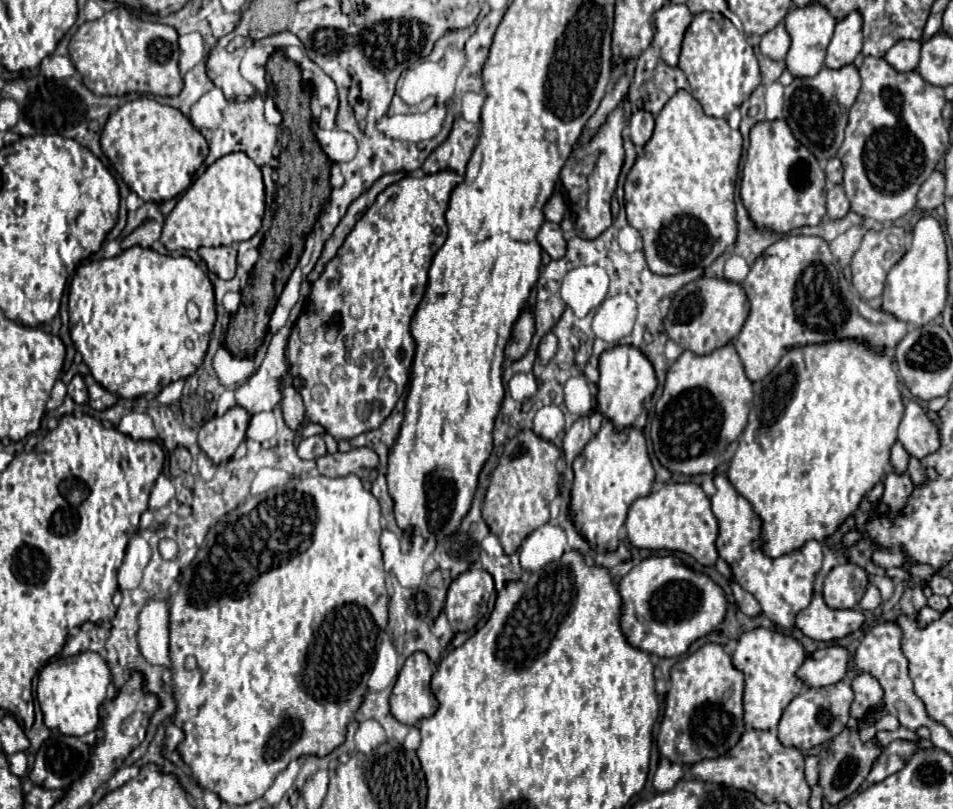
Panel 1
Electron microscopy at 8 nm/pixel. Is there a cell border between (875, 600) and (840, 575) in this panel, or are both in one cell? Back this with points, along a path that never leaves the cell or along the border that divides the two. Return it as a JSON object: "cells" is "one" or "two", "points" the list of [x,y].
{"cells":"two","points":[[857,608],[859,602],[863,599],[863,596],[867,591],[868,585],[871,582]]}

